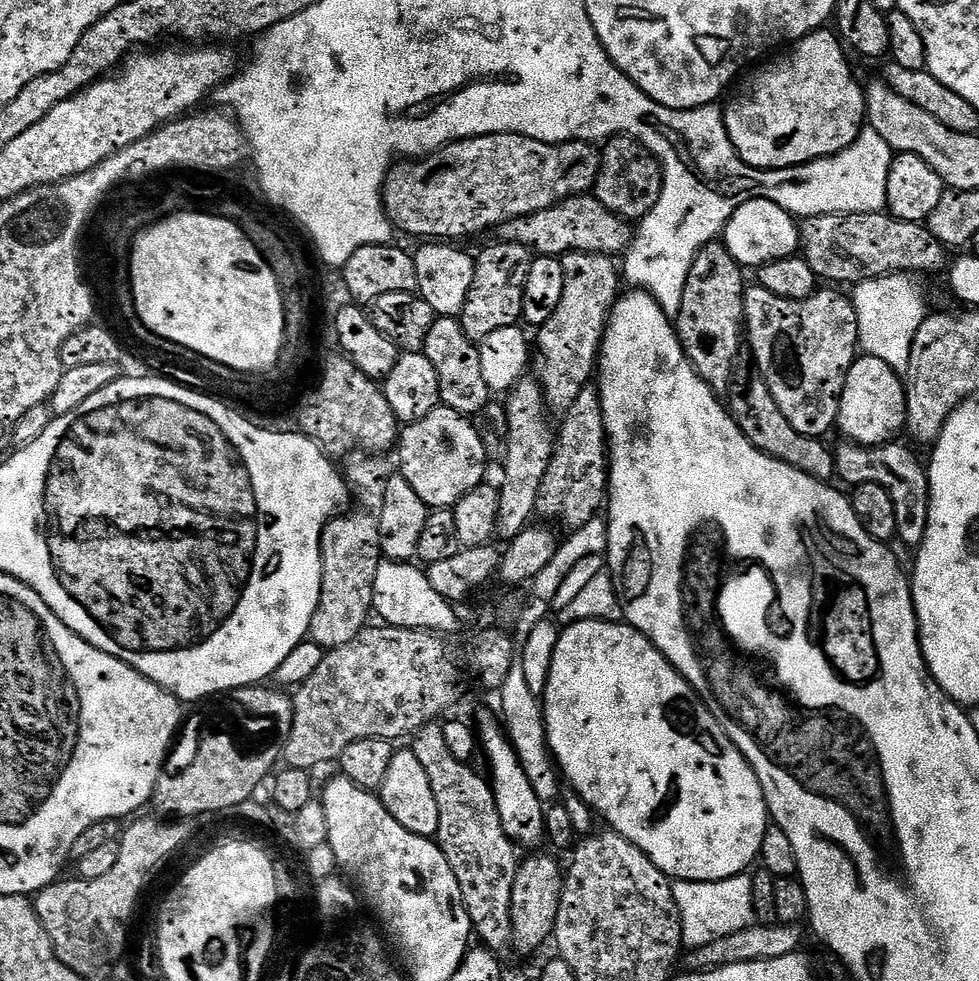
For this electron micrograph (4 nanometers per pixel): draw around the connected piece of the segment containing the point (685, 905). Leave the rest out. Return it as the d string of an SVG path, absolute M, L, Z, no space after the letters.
M741 874L718 882L677 880L673 883L672 893L680 911L684 944L690 946L689 949L718 942L718 938L726 938L726 934L738 934L738 930L753 923L751 875Z

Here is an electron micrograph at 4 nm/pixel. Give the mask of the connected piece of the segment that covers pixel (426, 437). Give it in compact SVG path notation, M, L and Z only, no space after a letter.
M443 406L434 409L426 418L407 425L399 433L399 475L414 486L418 498L426 502L429 509L455 509L456 503L470 490L485 483L484 471L488 468L488 452L478 429L469 417Z

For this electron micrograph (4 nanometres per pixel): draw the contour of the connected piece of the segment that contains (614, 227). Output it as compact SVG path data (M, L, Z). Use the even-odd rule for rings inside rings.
M592 194L571 196L552 208L536 212L532 216L522 216L515 221L514 228L515 239L533 253L557 258L565 252L620 254L631 244L634 235L633 225L629 221L622 220L610 210L606 210L606 206L597 202Z

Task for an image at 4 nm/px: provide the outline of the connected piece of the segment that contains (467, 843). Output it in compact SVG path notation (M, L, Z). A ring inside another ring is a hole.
M433 722L421 728L410 740L410 751L422 762L426 769L426 778L430 778L430 790L434 790L434 802L438 802L438 830L435 841L440 845L446 862L450 862L454 878L458 878L458 886L462 890L464 905L472 923L472 931L481 936L483 943L491 951L500 954L507 944L513 943L512 938L512 891L518 867L517 845L509 840L498 814L496 799L492 793L491 783L480 776L465 761L454 758L446 746L443 727Z

